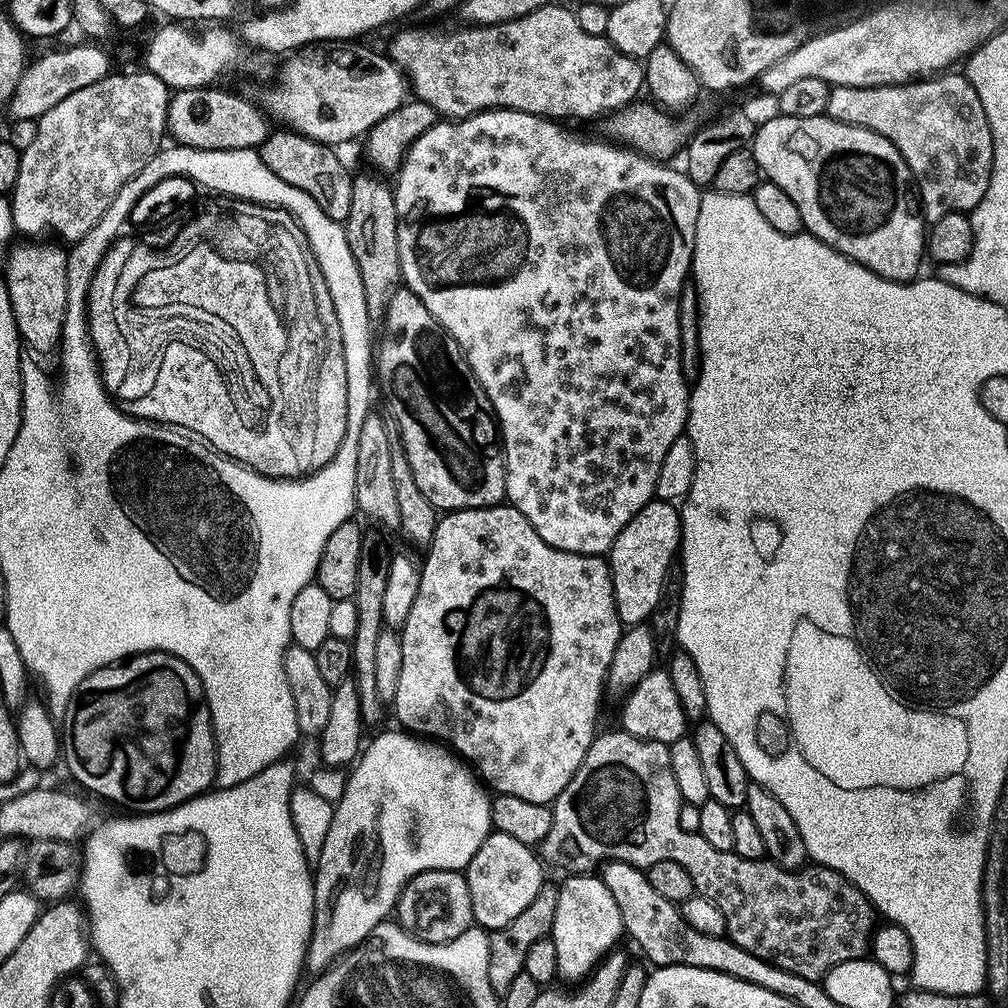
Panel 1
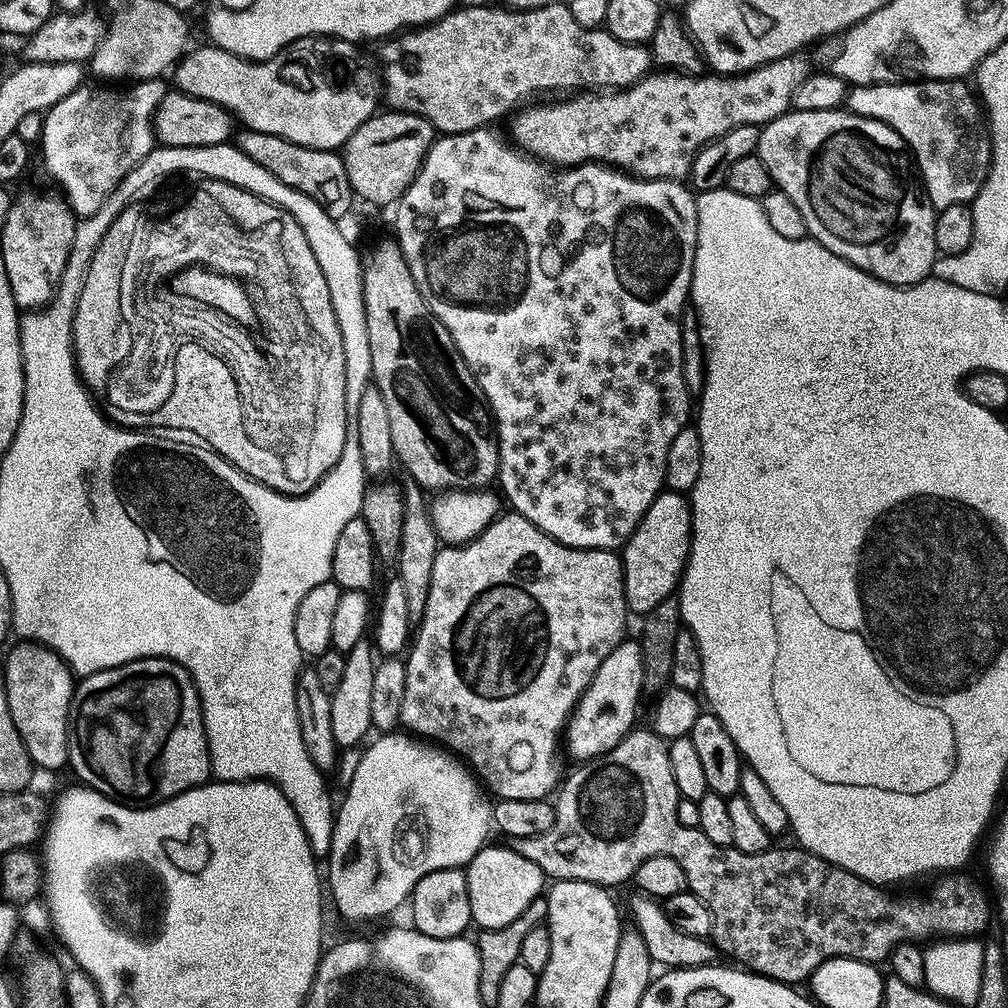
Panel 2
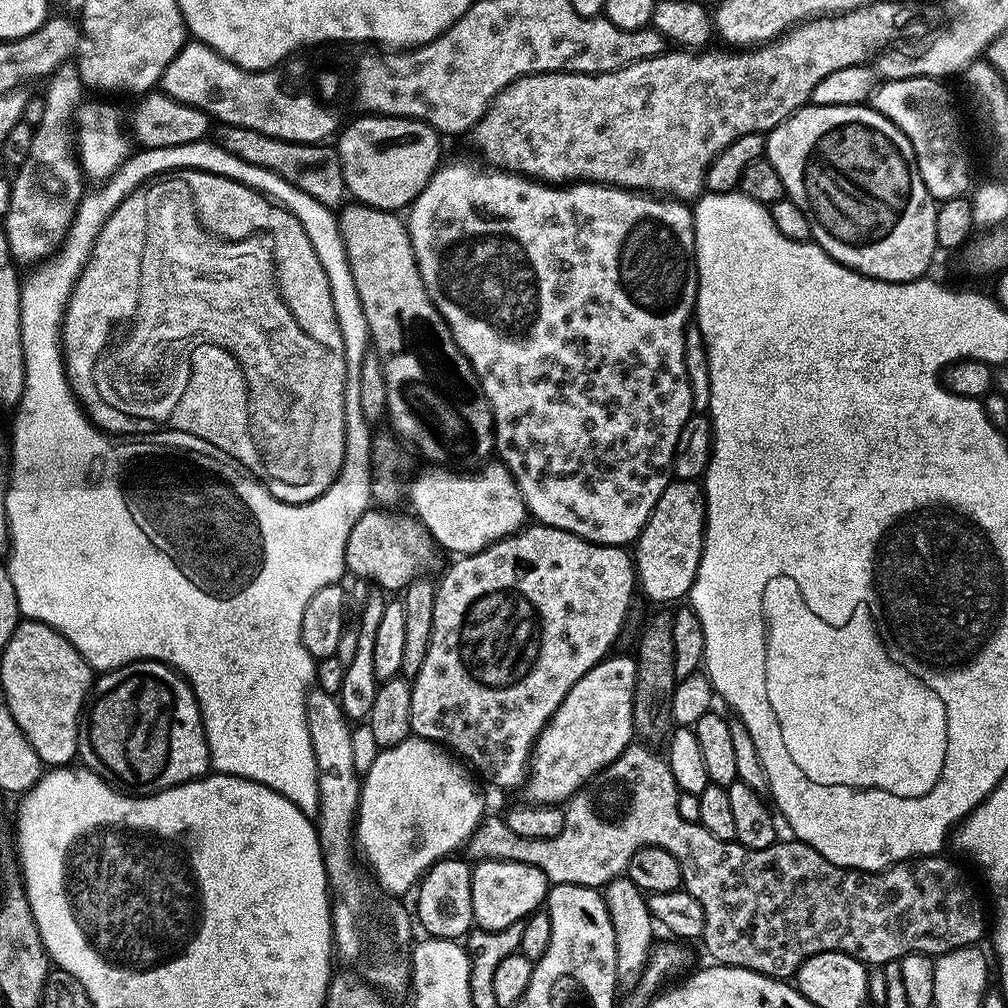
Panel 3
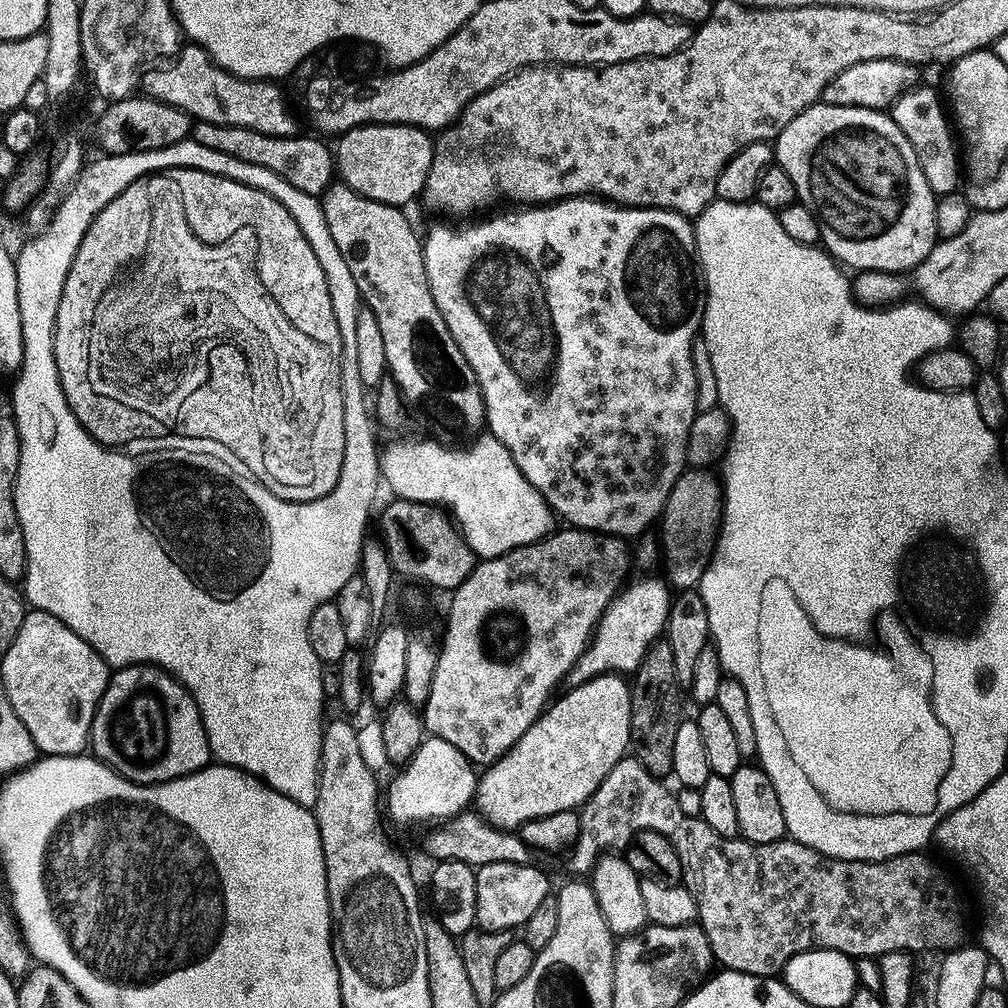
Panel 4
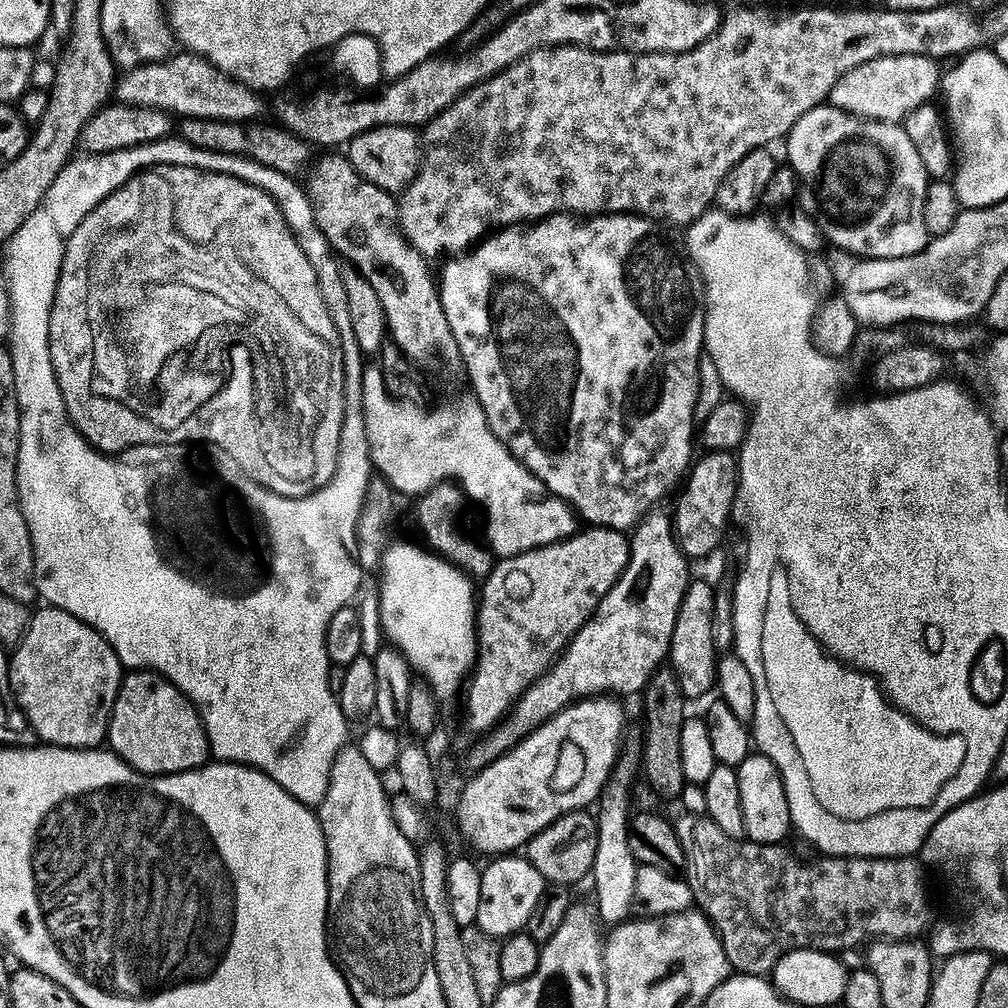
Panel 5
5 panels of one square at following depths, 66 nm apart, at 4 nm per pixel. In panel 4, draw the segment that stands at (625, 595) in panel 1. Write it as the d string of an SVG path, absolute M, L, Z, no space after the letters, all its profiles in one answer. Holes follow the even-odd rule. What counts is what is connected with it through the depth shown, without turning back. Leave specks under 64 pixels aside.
M688 470L676 483L668 504L664 508L662 525L664 524L664 548L662 544L662 564L668 567L666 580L676 590L699 589L704 571L712 563L712 555L716 552L716 544L720 541L720 529L724 523L724 490L719 479L712 477L708 470Z

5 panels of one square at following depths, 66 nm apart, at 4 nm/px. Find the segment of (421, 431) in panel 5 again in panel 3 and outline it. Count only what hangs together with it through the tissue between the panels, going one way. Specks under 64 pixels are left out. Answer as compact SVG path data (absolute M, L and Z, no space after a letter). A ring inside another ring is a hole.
M489 463L472 475L441 468L428 471L432 472L424 473L413 484L411 481L408 502L443 551L462 558L476 556L527 525L530 513L524 496L503 464Z

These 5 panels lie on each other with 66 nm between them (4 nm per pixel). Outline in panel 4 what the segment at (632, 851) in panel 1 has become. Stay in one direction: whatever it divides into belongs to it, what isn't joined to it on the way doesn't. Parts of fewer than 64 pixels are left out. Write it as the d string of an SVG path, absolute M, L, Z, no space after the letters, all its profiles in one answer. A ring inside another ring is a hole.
M625 758L621 764L610 770L610 778L602 782L602 786L593 794L588 803L584 805L579 813L580 836L576 840L570 855L567 857L568 864L577 872L577 877L584 878L591 873L592 869L600 863L605 854L615 853L617 850L627 849L632 840L640 832L657 832L662 834L678 850L678 858L682 858L682 870L684 871L684 887L694 894L698 906L698 924L703 928L706 938L710 942L713 961L721 969L747 976L762 976L765 978L776 978L783 973L784 968L798 954L817 952L818 950L834 950L847 956L851 956L857 962L863 960L875 961L881 956L889 956L895 952L940 952L947 953L949 950L956 950L961 947L964 940L964 904L960 901L960 892L952 885L952 880L928 857L924 852L907 852L901 856L885 858L882 862L858 862L857 860L831 860L829 856L818 854L818 850L810 850L810 846L802 846L797 840L785 838L773 844L751 844L749 840L737 838L722 838L722 834L714 834L705 820L698 817L687 817L679 806L677 793L668 789L663 779L655 777L646 770L637 758ZM469 810L439 825L437 832L432 832L424 840L424 848L433 856L433 861L457 860L474 869L494 866L495 864L532 864L534 853L516 832L501 832L489 824L483 816Z

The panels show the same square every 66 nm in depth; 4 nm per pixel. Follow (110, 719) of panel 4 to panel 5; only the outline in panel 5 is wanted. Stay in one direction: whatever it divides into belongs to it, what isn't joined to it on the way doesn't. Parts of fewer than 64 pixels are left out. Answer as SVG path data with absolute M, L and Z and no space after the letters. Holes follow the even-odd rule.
M159 672L127 673L108 720L107 747L143 776L173 776L203 768L210 760L208 735L200 712Z

